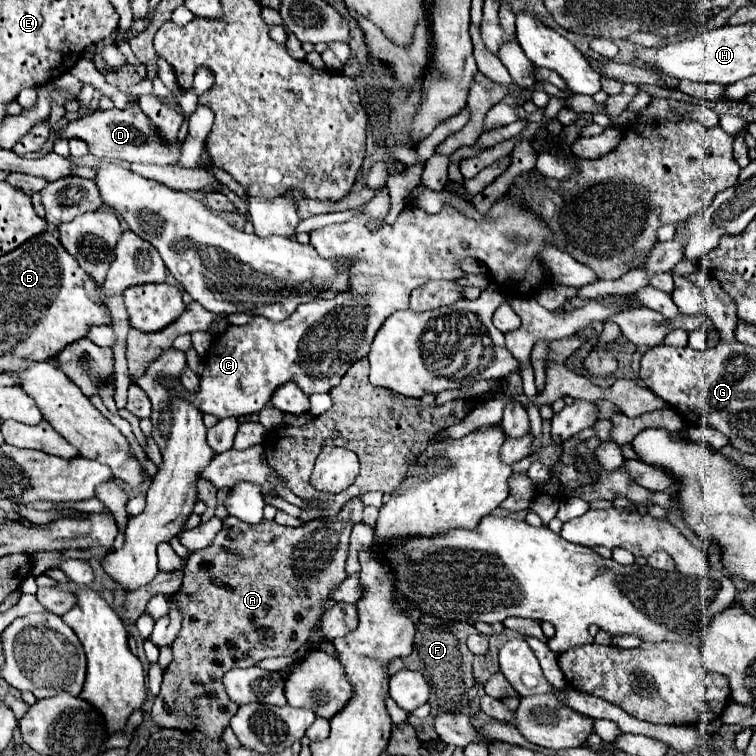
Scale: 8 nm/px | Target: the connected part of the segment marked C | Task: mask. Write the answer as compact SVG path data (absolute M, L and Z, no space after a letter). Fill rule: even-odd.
M383 190L379 196L375 196L371 202L367 202L363 206L363 214L351 218L345 224L331 224L331 226L313 230L311 244L315 246L315 250L323 258L345 258L345 256L359 258L359 262L351 268L353 270L351 272L351 286L353 288L349 292L337 294L333 300L319 300L317 298L313 302L301 304L283 322L271 322L265 318L251 318L245 326L229 326L219 338L213 340L211 348L203 356L205 368L203 368L203 374L199 376L199 390L195 394L185 390L185 400L189 400L203 414L213 414L217 418L227 418L227 416L241 418L241 416L261 412L269 404L273 392L289 380L299 384L299 388L307 396L311 396L315 392L329 392L331 388L335 388L341 382L341 378L345 376L345 372L349 370L349 366L353 362L367 356L371 342L373 342L377 330L381 328L381 324L393 312L409 308L409 294L413 288L427 284L431 280L459 278L463 274L459 268L459 260L467 258L467 256L483 262L487 266L487 270L491 272L495 284L499 284L507 296L527 294L527 292L533 292L543 286L545 266L543 266L543 260L539 254L549 244L551 232L539 216L535 216L533 212L529 212L521 206L515 206L511 198L503 196L501 200L497 200L483 222L467 218L451 206L445 206L439 214L427 214L421 208L407 206L399 214L399 218L393 226L383 224L379 230L371 232L367 228L367 222L371 218L385 220L385 216L389 214L389 206L391 206L389 194L387 194L387 190ZM515 234L519 234L525 242L523 244L513 242L511 238ZM461 240L469 242L471 246L461 248Z

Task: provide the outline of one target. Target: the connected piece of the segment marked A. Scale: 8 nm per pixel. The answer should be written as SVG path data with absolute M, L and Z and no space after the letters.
M225 516L215 542L189 556L183 572L183 594L179 596L183 626L171 646L175 658L165 668L161 692L155 698L151 712L157 726L201 730L207 732L209 738L221 738L223 728L229 726L229 720L239 708L229 700L223 688L223 674L231 668L245 668L245 664L255 664L265 658L293 656L307 642L311 630L321 620L323 602L329 600L329 592L347 578L345 560L349 542L335 538L331 528L323 528L325 524L343 524L345 528L353 526L347 522L317 518L291 528L269 520L261 520L261 524L247 524L233 516Z

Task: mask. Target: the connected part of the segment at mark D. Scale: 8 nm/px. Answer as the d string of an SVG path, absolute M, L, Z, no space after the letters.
M131 104L129 108L125 110L99 110L91 116L85 116L81 120L73 120L73 122L67 122L57 138L79 138L79 140L87 140L89 144L89 152L93 156L99 156L99 158L109 158L109 160L119 160L119 162L125 162L125 164L131 164L131 162L153 162L153 164L177 164L179 156L181 156L181 144L175 142L175 144L161 144L161 140L157 138L157 132L153 132L151 128L151 122L145 118L145 114L141 112L139 104Z

